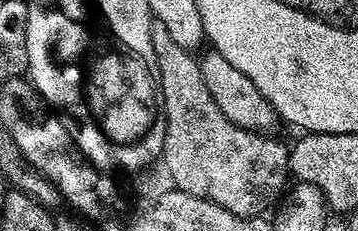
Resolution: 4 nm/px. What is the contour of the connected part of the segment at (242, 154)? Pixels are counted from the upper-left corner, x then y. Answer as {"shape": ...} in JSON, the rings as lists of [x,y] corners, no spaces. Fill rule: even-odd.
{"shape":[[[158,20],[151,26],[151,46],[155,46],[157,77],[165,105],[165,141],[161,155],[173,179],[172,187],[200,200],[215,202],[223,210],[231,210],[231,214],[268,213],[286,191],[285,179],[291,176],[287,144],[272,140],[274,137],[269,134],[243,130],[226,118],[223,110],[215,106],[211,94],[207,94],[207,86],[203,86],[198,57],[190,49],[178,46],[167,26]]]}

